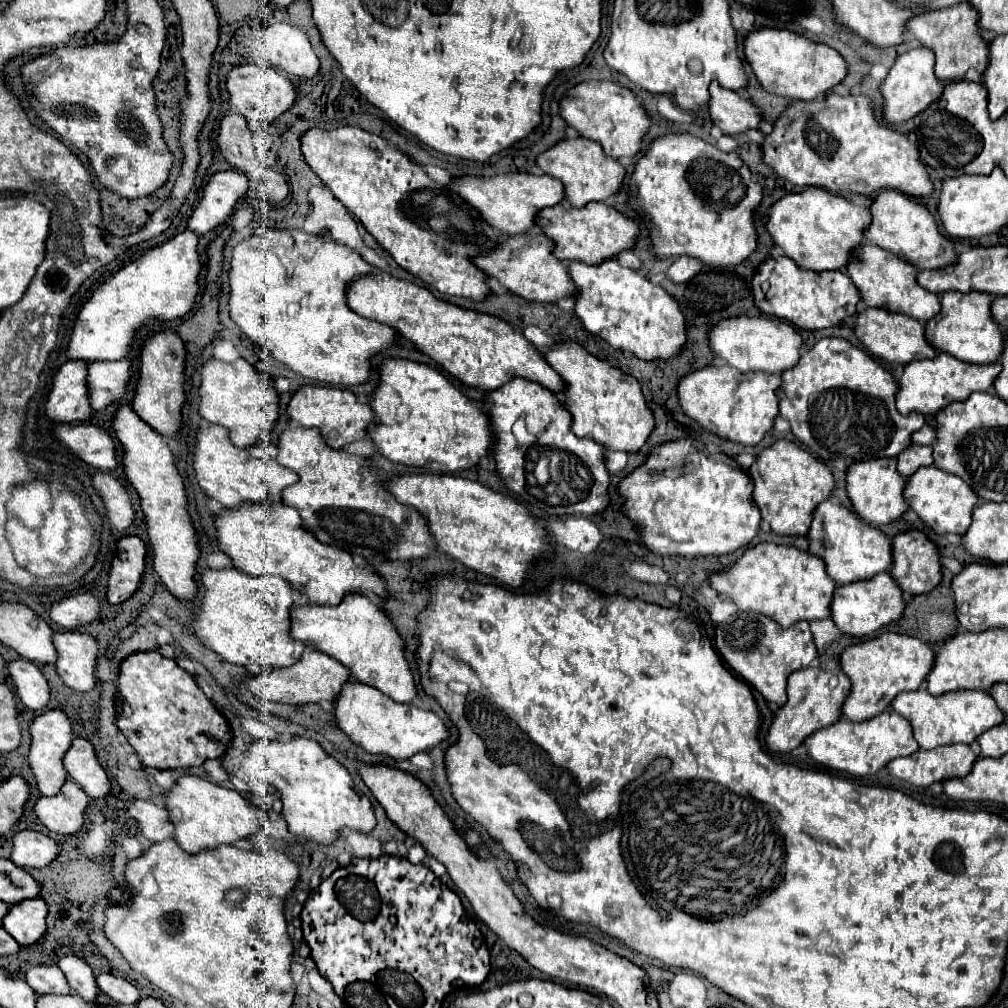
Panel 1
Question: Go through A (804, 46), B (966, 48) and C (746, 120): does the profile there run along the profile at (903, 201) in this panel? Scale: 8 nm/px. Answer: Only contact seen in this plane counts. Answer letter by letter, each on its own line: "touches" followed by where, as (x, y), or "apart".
A: apart
B: apart
C: apart

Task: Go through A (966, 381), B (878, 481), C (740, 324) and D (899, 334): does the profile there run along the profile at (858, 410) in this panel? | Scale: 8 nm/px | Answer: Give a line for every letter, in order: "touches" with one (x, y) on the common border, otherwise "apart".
A: touches (898, 408)
B: touches (869, 459)
C: touches (795, 364)
D: touches (872, 356)

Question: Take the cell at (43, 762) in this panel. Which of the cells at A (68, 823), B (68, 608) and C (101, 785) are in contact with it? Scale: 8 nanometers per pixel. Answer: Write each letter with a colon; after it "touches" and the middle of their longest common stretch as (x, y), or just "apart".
A: touches (57, 792)
B: apart
C: touches (63, 756)

